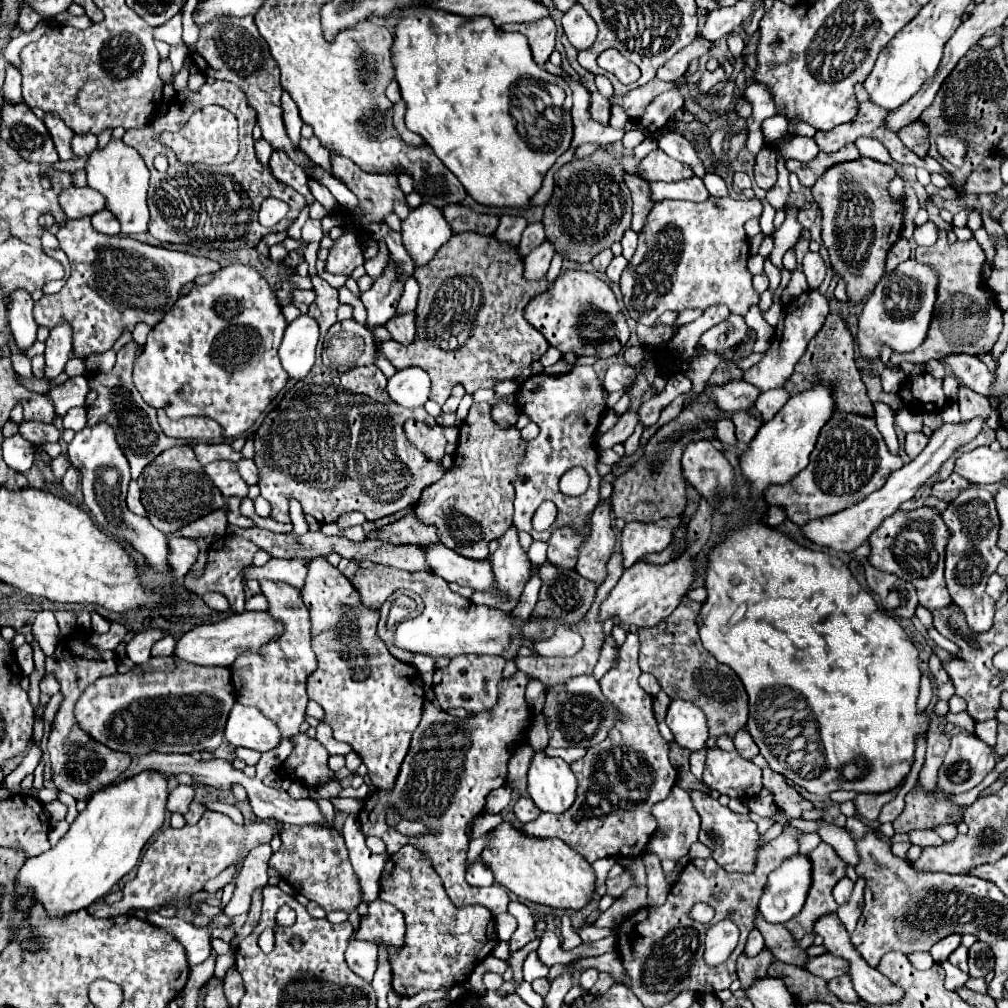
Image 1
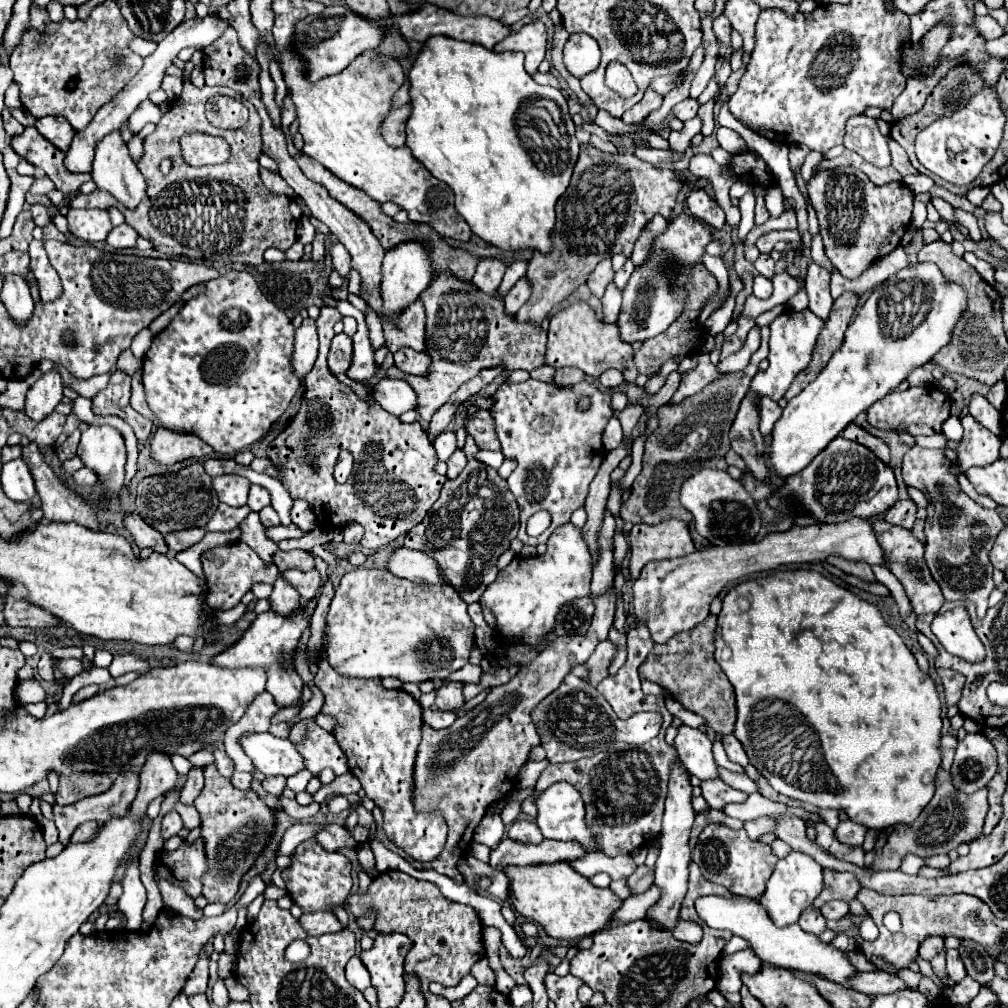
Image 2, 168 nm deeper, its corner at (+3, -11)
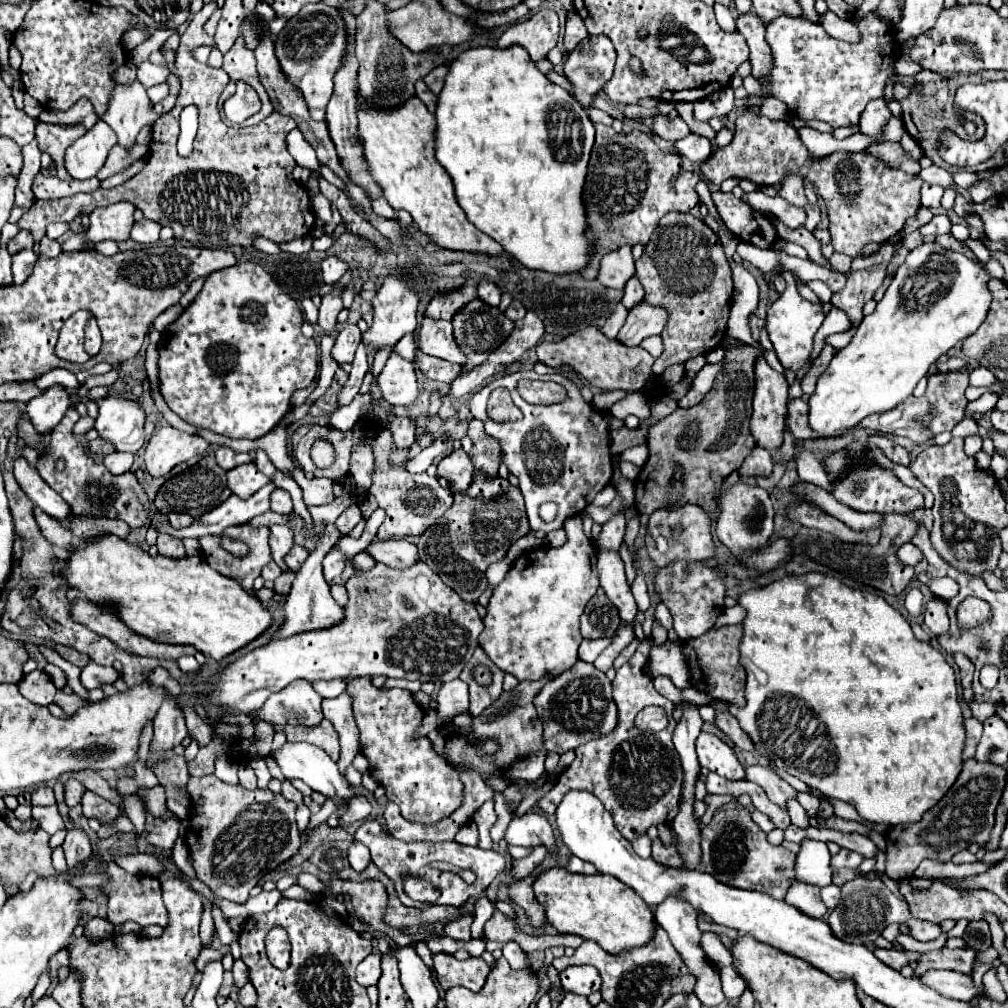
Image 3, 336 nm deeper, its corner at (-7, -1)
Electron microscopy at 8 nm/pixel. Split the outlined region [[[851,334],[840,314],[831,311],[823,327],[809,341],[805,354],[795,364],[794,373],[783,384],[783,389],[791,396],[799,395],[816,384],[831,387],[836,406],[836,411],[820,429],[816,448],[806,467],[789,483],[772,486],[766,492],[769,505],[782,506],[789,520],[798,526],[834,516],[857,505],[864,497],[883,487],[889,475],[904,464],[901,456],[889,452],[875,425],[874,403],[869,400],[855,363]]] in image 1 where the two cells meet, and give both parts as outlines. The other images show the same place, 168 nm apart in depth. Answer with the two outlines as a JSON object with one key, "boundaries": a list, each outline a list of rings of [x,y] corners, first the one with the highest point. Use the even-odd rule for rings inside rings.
{"boundaries":[[[[831,311],[823,322],[823,327],[809,341],[805,354],[795,364],[794,373],[783,384],[783,389],[794,396],[811,389],[816,384],[822,384],[831,387],[836,410],[873,416],[874,403],[869,400],[866,387],[860,377],[860,369],[855,363],[854,338],[851,334],[840,314]]],[[[836,410],[831,414],[831,418],[828,418],[825,426],[820,429],[816,448],[812,451],[806,467],[789,483],[770,487],[766,492],[766,499],[770,506],[782,506],[789,520],[798,526],[807,525],[813,520],[834,516],[835,513],[857,505],[859,501],[863,501],[864,497],[883,487],[889,475],[903,466],[904,462],[901,456],[891,454],[887,448],[886,442],[883,441],[883,437],[875,425],[874,416]]]]}

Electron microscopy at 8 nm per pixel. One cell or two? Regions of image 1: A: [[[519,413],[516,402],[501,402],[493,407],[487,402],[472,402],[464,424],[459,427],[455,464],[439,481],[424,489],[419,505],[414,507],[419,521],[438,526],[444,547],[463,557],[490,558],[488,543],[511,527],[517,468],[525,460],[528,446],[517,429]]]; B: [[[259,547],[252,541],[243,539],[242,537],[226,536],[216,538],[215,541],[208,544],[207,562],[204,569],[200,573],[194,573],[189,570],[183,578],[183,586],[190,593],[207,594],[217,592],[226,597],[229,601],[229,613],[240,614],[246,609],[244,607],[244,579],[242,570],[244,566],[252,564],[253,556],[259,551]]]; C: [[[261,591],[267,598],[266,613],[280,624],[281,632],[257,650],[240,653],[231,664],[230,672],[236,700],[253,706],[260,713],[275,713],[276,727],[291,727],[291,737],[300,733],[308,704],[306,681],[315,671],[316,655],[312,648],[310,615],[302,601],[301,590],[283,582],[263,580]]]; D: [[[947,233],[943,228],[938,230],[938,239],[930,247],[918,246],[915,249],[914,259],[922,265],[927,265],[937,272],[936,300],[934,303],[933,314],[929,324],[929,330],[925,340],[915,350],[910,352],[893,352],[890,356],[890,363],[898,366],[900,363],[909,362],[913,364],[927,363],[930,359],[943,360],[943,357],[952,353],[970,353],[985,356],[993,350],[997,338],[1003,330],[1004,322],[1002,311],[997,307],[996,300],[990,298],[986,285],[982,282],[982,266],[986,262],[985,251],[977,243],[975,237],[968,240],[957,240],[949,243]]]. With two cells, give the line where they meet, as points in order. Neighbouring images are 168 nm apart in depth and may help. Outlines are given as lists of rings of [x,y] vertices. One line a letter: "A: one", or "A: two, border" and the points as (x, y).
A: two, border (493, 407), (490, 414), (500, 425), (515, 424)
B: one
C: one
D: one

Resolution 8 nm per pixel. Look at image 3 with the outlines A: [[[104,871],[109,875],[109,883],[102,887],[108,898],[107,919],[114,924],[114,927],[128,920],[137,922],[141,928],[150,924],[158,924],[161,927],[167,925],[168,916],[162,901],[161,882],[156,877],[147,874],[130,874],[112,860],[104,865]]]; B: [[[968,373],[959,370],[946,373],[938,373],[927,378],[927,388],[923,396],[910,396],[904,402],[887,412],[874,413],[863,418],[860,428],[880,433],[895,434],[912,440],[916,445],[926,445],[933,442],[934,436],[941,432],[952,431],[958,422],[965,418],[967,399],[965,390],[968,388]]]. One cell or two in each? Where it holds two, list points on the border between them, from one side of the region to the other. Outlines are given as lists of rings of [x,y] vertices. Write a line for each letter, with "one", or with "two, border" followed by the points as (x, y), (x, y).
A: one
B: one

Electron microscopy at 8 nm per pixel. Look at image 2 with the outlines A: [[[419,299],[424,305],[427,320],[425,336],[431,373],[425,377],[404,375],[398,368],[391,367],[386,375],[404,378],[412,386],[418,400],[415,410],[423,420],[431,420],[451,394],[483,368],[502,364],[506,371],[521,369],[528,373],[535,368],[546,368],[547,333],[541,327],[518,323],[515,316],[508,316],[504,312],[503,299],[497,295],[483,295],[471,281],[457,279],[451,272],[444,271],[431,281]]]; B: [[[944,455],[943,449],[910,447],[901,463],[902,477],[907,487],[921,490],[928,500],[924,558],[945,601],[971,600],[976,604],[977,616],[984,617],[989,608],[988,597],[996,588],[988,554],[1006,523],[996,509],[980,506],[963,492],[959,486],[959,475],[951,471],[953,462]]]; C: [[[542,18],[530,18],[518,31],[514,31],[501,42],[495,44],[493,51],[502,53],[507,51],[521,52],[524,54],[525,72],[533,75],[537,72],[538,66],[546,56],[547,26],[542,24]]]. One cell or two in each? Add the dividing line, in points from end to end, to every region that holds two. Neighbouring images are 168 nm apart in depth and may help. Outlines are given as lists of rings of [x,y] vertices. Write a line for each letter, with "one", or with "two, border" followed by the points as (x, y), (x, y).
A: one
B: one
C: one

